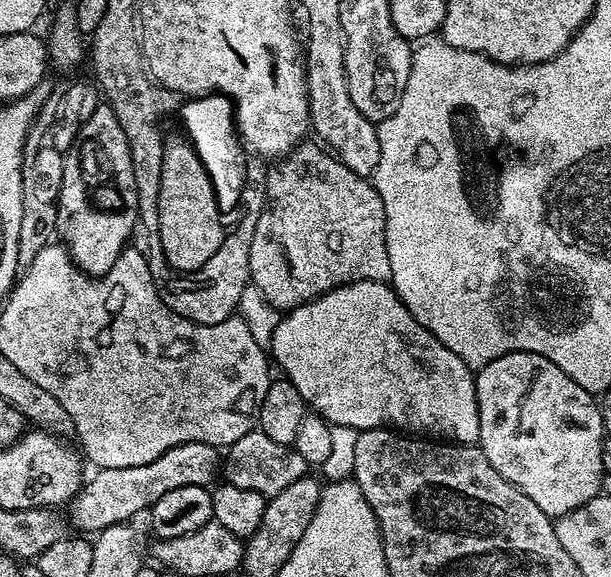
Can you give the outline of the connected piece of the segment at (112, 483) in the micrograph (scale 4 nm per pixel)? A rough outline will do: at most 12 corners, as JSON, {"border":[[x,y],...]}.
{"border":[[182,443],[143,466],[97,469],[67,505],[73,529],[129,523],[161,495],[209,487],[221,455]]}

